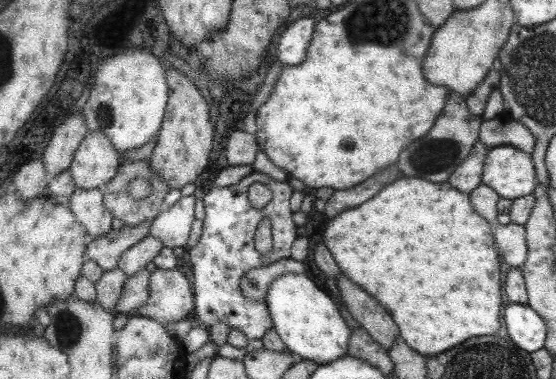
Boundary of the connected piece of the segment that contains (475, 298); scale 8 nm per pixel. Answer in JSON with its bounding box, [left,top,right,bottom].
[322,177,502,357]

